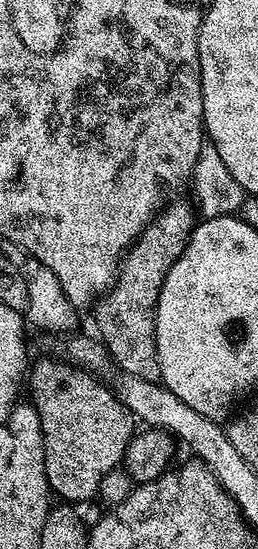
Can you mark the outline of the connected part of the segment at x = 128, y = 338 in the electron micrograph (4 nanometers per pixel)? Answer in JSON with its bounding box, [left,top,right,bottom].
[93,231,180,381]

